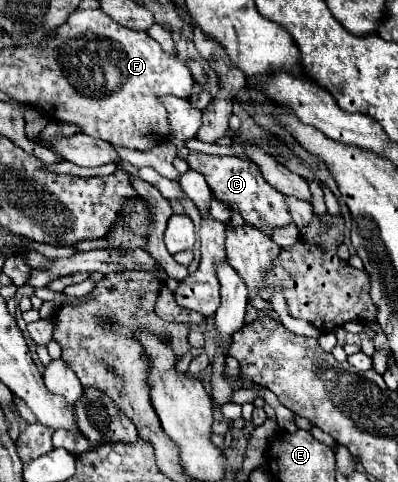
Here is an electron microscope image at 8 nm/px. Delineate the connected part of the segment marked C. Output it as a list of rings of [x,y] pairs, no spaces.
[[[190,151],[186,161],[188,161],[190,169],[196,169],[206,177],[206,183],[212,189],[212,195],[218,201],[222,201],[228,207],[236,207],[240,211],[242,219],[248,225],[264,231],[264,235],[272,237],[274,229],[286,227],[286,225],[292,223],[292,215],[290,215],[288,203],[286,203],[286,195],[276,191],[272,185],[268,185],[262,177],[260,169],[256,167],[256,163],[252,163],[250,159],[246,159],[246,157],[204,155],[204,153],[198,153],[198,151]]]

